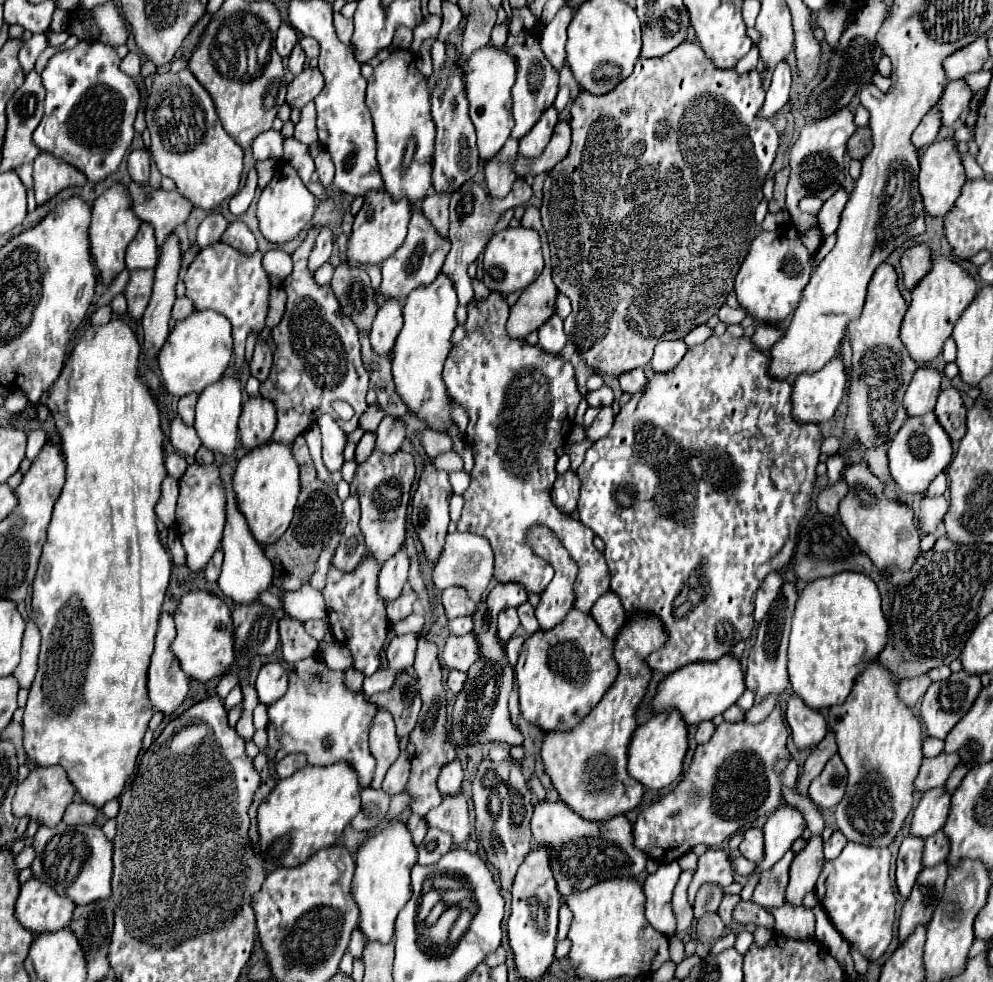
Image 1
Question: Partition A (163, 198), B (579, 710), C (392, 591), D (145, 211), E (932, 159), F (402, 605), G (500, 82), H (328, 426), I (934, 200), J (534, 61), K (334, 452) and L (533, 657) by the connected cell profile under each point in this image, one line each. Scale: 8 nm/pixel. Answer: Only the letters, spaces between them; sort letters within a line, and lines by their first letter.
A D
B L
C
E I
F
G
H K
J

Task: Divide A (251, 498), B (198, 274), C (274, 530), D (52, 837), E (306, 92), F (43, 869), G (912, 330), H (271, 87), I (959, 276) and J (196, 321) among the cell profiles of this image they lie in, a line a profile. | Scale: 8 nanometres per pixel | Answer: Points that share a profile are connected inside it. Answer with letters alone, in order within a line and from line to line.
A C
B
D F
E
G I
H
J

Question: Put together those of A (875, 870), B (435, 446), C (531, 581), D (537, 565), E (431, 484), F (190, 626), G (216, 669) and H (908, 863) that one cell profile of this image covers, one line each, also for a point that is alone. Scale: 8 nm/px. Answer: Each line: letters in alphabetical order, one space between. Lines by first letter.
A
B
C D
E
F G
H

